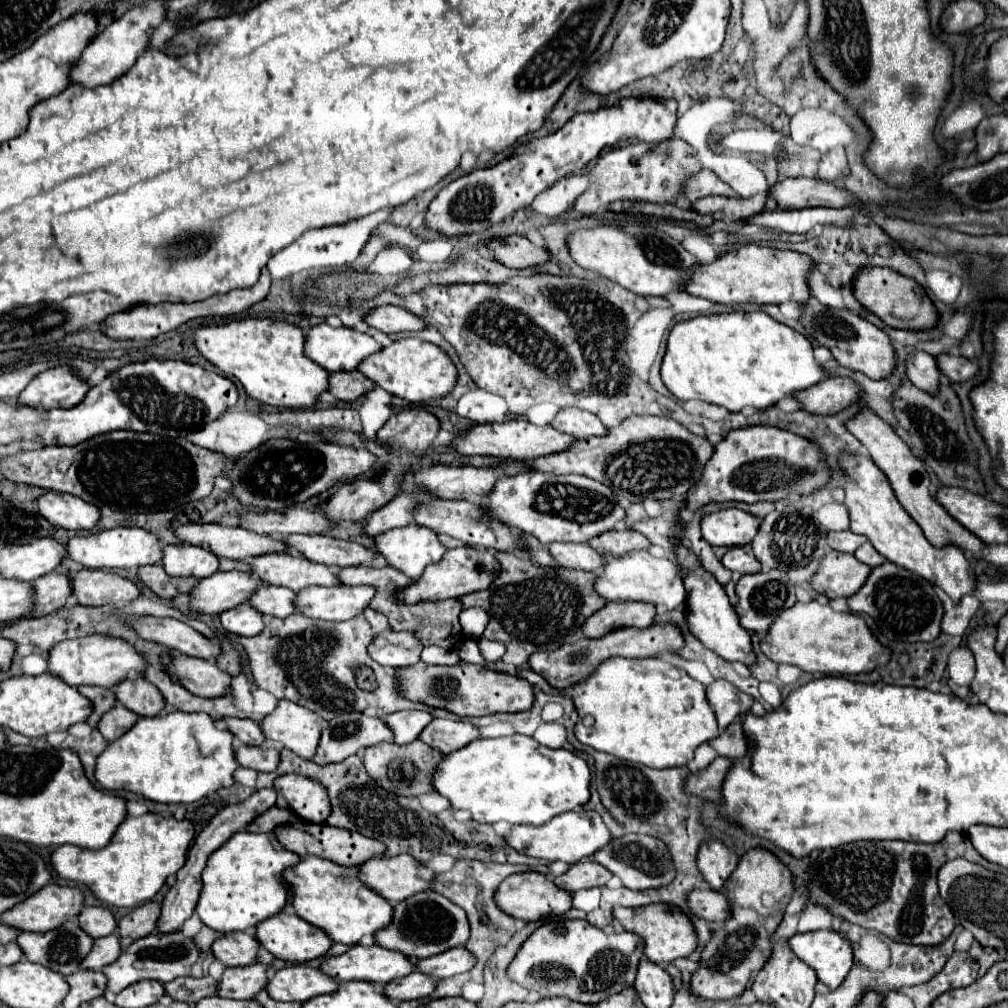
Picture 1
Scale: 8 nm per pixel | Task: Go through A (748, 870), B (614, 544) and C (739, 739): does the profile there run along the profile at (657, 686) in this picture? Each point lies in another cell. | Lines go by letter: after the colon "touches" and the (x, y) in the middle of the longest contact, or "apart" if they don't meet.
A: apart
B: apart
C: touches (714, 737)

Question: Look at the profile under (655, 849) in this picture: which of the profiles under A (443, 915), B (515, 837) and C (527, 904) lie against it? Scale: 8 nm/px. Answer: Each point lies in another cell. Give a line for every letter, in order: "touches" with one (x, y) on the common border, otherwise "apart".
A: apart
B: touches (602, 847)
C: apart

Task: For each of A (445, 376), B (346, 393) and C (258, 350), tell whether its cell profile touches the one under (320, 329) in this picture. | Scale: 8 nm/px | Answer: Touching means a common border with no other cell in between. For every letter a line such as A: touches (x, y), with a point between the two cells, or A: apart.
A: touches (366, 357)
B: touches (342, 370)
C: touches (311, 359)

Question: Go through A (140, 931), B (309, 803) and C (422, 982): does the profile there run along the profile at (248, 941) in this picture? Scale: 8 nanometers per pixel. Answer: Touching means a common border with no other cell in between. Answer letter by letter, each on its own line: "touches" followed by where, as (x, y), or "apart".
A: apart
B: apart
C: apart

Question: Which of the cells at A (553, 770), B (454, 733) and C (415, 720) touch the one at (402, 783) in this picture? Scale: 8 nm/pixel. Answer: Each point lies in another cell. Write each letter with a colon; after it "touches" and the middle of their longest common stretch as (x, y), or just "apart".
A: touches (433, 773)
B: touches (430, 746)
C: touches (404, 743)

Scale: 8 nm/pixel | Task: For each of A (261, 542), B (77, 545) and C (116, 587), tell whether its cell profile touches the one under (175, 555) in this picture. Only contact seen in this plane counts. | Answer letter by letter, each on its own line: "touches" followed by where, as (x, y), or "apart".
A: touches (201, 547)
B: touches (160, 555)
C: apart

